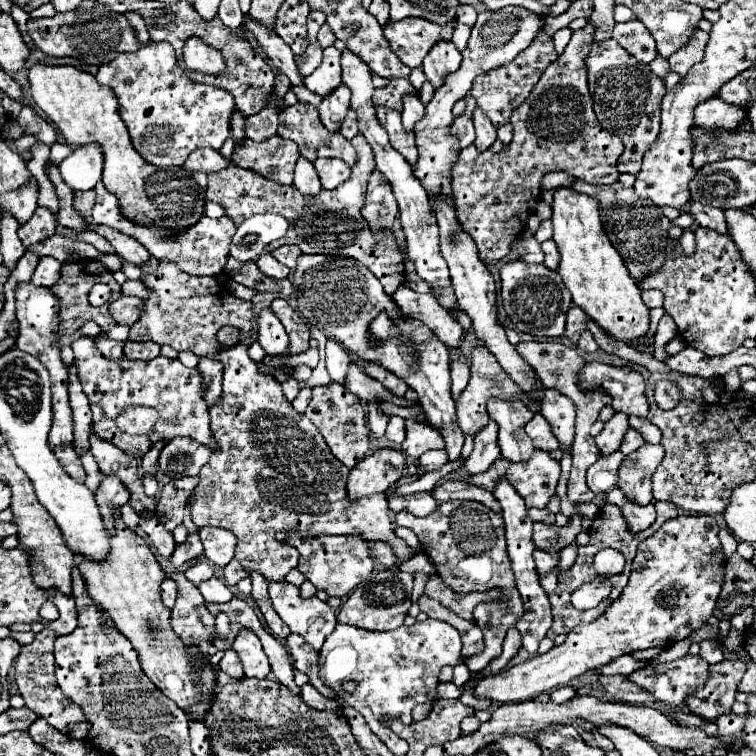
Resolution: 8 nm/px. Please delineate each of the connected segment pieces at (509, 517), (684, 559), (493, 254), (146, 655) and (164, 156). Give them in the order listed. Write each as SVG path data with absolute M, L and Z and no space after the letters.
M499 477L499 481L495 483L493 489L493 497L499 501L501 505L501 515L505 519L505 529L507 529L507 551L509 551L509 559L513 563L513 573L515 573L515 581L517 581L517 589L521 593L523 605L525 605L525 613L521 617L521 621L517 621L517 629L523 637L523 647L529 653L535 653L541 639L547 635L549 627L551 627L551 605L547 599L547 593L543 591L543 587L539 585L539 575L535 571L535 559L533 559L533 551L535 551L535 543L533 543L533 521L527 515L527 507L523 497L515 491L515 487L509 483L507 477Z
M679 515L671 521L665 521L655 535L639 543L637 555L631 565L627 587L623 589L621 597L617 597L613 605L597 621L577 625L577 629L573 629L567 635L567 641L563 645L553 647L543 655L537 653L535 657L529 657L519 665L507 667L505 671L499 671L497 675L483 679L475 687L475 695L489 697L499 703L527 701L537 697L537 693L551 691L553 687L563 687L573 677L585 671L597 669L601 665L607 665L625 653L631 653L635 649L651 649L651 647L665 649L677 641L687 639L691 633L703 629L707 625L707 619L715 611L715 601L721 593L721 585L725 579L725 553L721 549L717 533L719 533L719 525L711 515Z
M587 23L585 29L573 31L569 45L559 55L557 61L553 61L533 87L531 95L513 111L511 125L513 125L513 141L507 149L499 153L491 153L489 149L483 153L477 153L475 145L469 145L459 151L457 161L451 167L451 187L453 187L453 201L457 205L457 217L463 225L463 229L473 237L473 241L479 247L481 259L485 259L485 265L495 265L501 257L505 257L519 233L523 233L523 227L527 223L527 217L535 213L537 201L539 201L539 185L541 177L549 171L567 171L573 177L591 183L591 185L611 185L617 181L617 159L621 155L621 139L617 139L613 133L603 129L593 111L593 101L587 89L587 69L585 69L585 53L589 53L589 45L593 43L593 25Z
M115 509L113 513L115 517L115 533L109 535L109 543L111 543L111 551L107 555L105 561L93 561L93 559L87 559L87 557L81 557L81 563L77 565L83 579L85 579L85 585L87 585L87 591L91 595L93 601L97 601L97 605L101 605L101 609L105 609L105 613L113 619L115 627L131 641L133 649L139 653L139 663L141 663L141 669L143 673L153 681L153 685L165 695L169 697L171 701L175 701L181 709L185 711L191 711L193 717L201 719L203 713L207 711L209 703L211 703L211 697L213 693L217 693L217 685L215 685L215 675L213 675L213 665L209 663L207 657L199 655L197 647L185 647L181 643L181 639L173 633L171 629L171 609L167 609L161 601L161 583L165 579L165 573L161 571L155 555L151 553L149 545L135 533L131 531L123 519L121 519L121 513Z
M151 41L137 53L119 53L113 61L101 65L95 77L101 85L107 85L115 91L119 99L119 113L129 129L135 151L155 167L173 167L173 165L181 167L191 151L199 147L219 149L229 137L229 117L235 111L233 95L225 93L225 89L219 87L193 83L185 75L185 71L177 67L175 49L165 41L163 43Z

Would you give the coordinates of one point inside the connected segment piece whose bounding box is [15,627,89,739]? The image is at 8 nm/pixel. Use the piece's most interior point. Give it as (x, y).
(36, 682)

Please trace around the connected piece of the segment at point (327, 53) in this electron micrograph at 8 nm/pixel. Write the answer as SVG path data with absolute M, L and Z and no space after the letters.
M335 47L323 49L323 61L321 65L305 77L305 85L309 91L325 97L329 91L333 91L341 83L341 63L339 63L341 51Z

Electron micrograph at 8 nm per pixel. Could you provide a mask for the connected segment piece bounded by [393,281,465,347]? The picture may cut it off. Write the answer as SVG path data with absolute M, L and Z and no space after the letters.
M403 281L397 291L393 293L393 301L397 307L413 319L421 319L431 331L447 345L447 347L461 347L463 345L463 327L459 321L451 317L451 313L439 305L435 295L421 295L407 287Z

